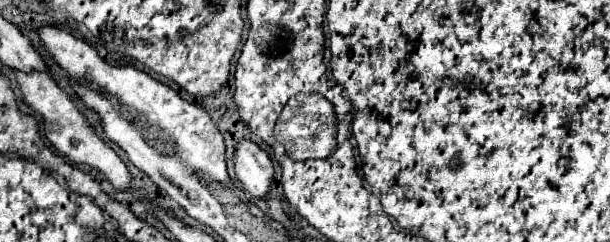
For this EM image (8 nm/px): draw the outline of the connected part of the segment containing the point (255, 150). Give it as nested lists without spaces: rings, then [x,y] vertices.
[[[241,140],[235,150],[235,176],[253,198],[269,198],[275,168],[265,150],[249,140]]]

